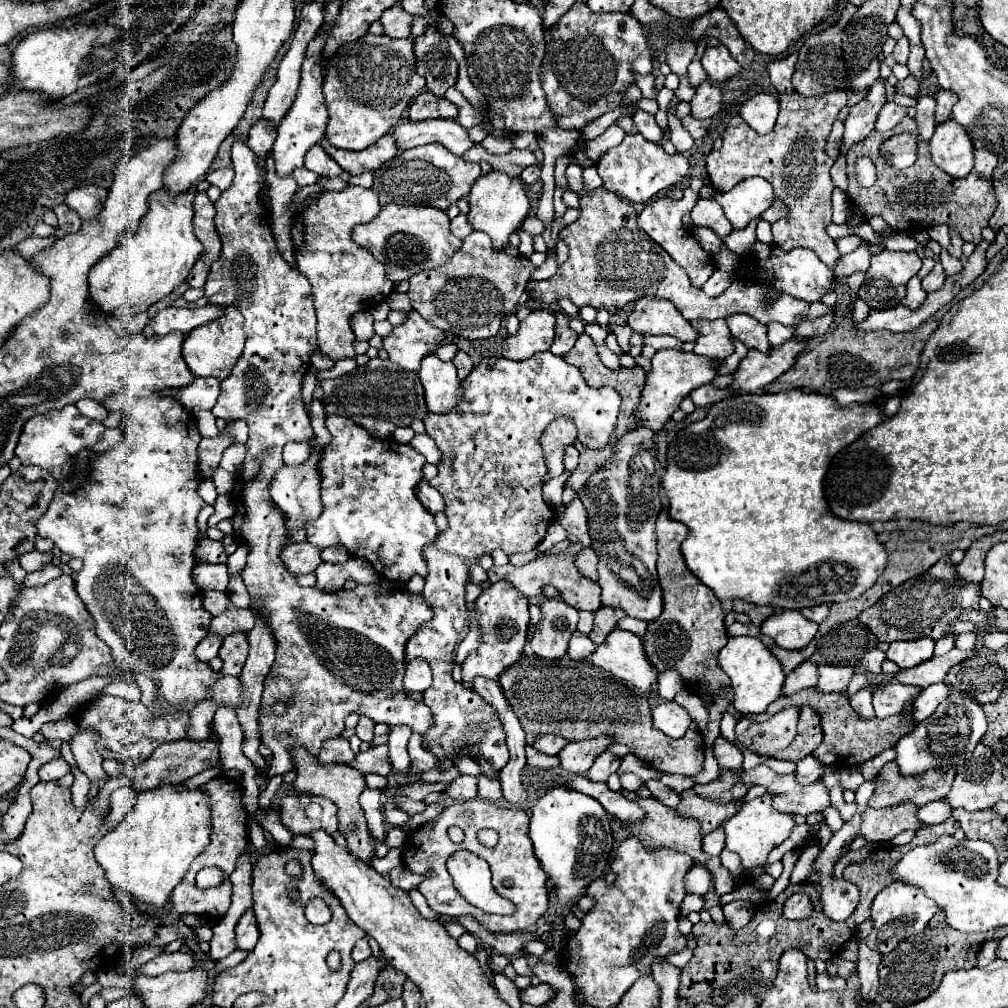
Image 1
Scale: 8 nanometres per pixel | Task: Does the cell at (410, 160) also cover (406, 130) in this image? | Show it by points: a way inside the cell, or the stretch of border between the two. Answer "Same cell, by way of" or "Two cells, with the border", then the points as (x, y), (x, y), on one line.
Two cells, with the border (398, 152), (405, 152), (409, 149), (428, 145), (429, 143), (438, 143), (446, 147), (453, 155), (462, 157)

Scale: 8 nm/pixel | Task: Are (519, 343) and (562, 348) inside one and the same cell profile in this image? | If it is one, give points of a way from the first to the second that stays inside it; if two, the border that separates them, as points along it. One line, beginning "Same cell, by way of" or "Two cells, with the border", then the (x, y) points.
Two cells, with the border (550, 351), (551, 345), (555, 338), (556, 317), (554, 312)

